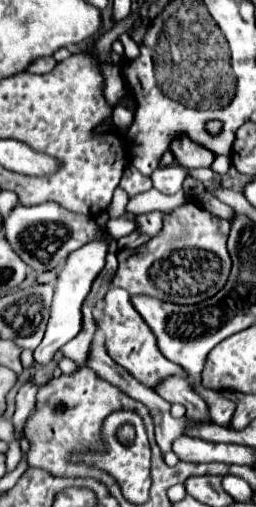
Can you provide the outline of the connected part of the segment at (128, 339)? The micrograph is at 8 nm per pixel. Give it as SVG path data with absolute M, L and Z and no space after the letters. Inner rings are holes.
M111 287L107 291L103 319L97 321L97 327L101 331L105 331L105 347L107 347L109 357L115 363L119 363L123 369L127 369L143 385L155 389L155 385L159 385L159 381L165 381L171 375L187 377L183 367L179 367L179 365L171 363L167 357L163 357L163 353L157 347L155 335L151 333L147 323L141 319L141 315L131 307L131 295L127 291L117 289L117 287Z

